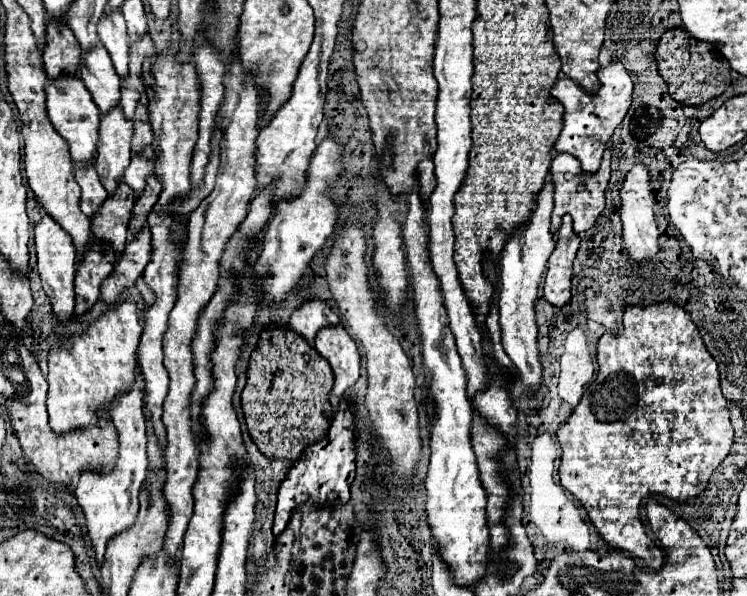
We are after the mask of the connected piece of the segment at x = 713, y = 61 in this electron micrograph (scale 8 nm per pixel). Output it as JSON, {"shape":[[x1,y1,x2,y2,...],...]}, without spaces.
{"shape":[[683,27,669,29,657,43,657,67,659,75,669,87,669,93,681,105,701,105,713,97,719,97,731,83,731,69,725,57,715,51,711,43,697,41]]}

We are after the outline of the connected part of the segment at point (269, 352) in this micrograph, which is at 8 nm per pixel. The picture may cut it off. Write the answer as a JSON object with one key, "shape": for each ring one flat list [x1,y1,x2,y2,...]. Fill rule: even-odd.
{"shape":[[267,327,261,333,259,345,249,359,241,405,249,435,267,459,295,463,309,445,325,437,333,421,329,403,333,383,335,377,329,363,295,331]]}

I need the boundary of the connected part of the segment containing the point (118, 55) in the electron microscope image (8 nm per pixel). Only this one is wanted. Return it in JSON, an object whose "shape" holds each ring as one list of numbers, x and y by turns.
{"shape":[[111,13,107,17,103,17,97,25,99,29,99,39,105,45,105,49,109,51,109,57,113,61,113,67,117,71,117,75,121,77,121,81,127,79,129,75,129,43,127,43,127,27,125,27,125,19,121,13]]}

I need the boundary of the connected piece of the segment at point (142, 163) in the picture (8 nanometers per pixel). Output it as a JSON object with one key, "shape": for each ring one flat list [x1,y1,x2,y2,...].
{"shape":[[151,147,143,149,141,155,133,155,133,161,131,161,131,165,127,167,127,171,123,175,123,181,129,183,131,189,135,189,137,197,143,193,145,181,151,175,149,169,153,169,153,167,155,167,155,151]]}

